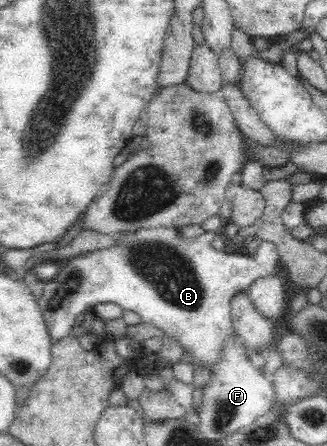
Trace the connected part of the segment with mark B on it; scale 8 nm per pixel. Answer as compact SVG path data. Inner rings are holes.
M172 224L130 227L129 229L122 229L121 231L116 231L112 234L113 240L109 245L104 245L103 247L95 249L86 249L85 251L76 253L74 256L67 258L65 261L58 263L59 269L57 275L54 276L52 280L44 282L42 296L37 299L37 306L42 311L44 320L46 321L48 330L50 331L50 336L52 336L52 340L57 341L58 339L72 334L72 325L75 324L74 318L77 314L93 309L94 306L97 306L100 303L111 303L118 305L121 309L136 312L136 314L140 315L142 322L154 324L158 326L158 328L165 330L168 336L172 336L176 340L179 340L185 350L190 350L190 352L192 352L192 362L199 362L200 364L206 364L206 366L212 366L221 340L231 331L229 326L232 325L231 307L234 300L238 296L249 295L249 290L252 288L252 284L256 283L256 280L274 280L274 278L279 278L281 276L280 252L278 252L278 247L274 244L274 242L270 240L262 240L260 245L251 254L247 254L242 250L227 254L220 250L216 250L216 248L212 246L214 235L215 232L204 231L204 233L199 236L186 236L186 234L182 232L182 226Z

